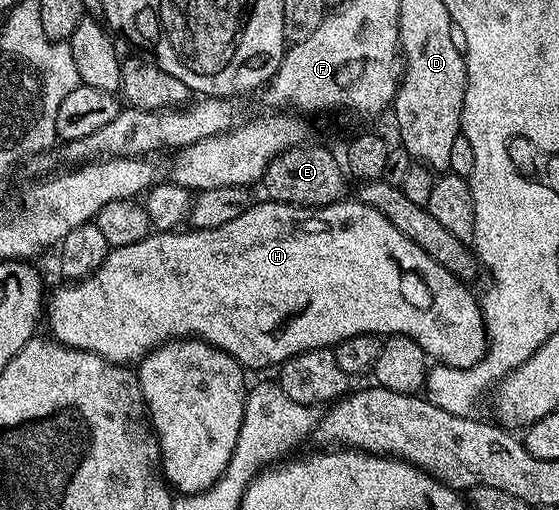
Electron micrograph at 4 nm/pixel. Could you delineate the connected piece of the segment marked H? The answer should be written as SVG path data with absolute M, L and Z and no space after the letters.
M342 200L326 206L292 206L290 202L264 201L254 201L247 208L247 212L243 212L243 216L238 216L235 220L231 220L231 224L223 224L219 228L206 230L185 228L180 232L150 232L143 240L139 240L139 244L112 247L98 270L83 279L70 281L65 284L69 286L61 286L54 294L52 291L48 295L47 322L49 318L50 330L48 333L65 346L95 352L107 360L122 364L140 363L141 359L147 357L164 342L183 338L200 338L202 342L208 342L216 350L227 352L249 372L265 370L273 365L276 367L289 358L294 358L296 354L302 354L308 350L332 348L337 343L360 334L378 336L402 334L415 340L415 344L419 344L419 348L423 348L425 355L434 363L454 366L460 370L471 368L485 359L489 337L485 331L485 321L481 315L478 295L476 293L473 295L465 287L468 285L462 279L447 272L443 264L431 260L431 256L427 256L427 252L423 252L419 244L407 240L407 236L403 236L403 232L399 232L399 228L395 228L395 224L391 224L391 220L383 216L383 212L375 212L375 208L363 204L360 200L352 200L353 202Z

